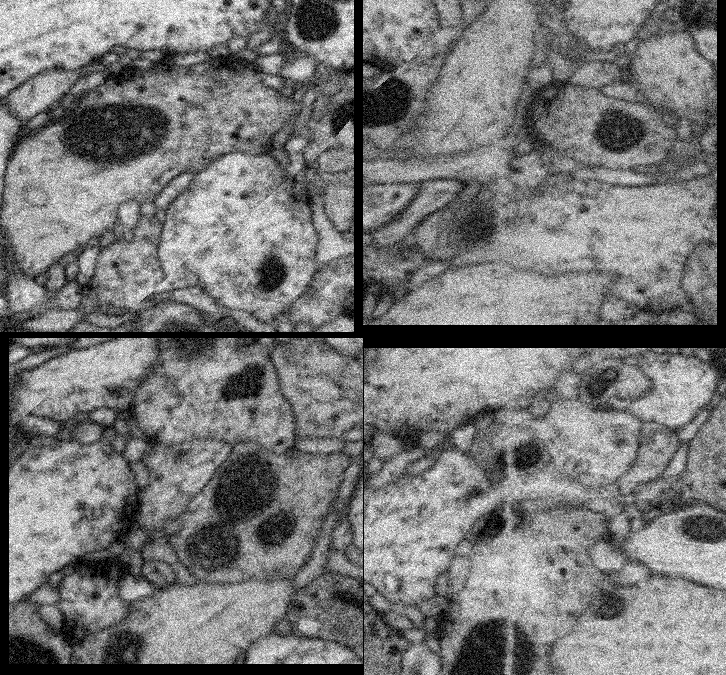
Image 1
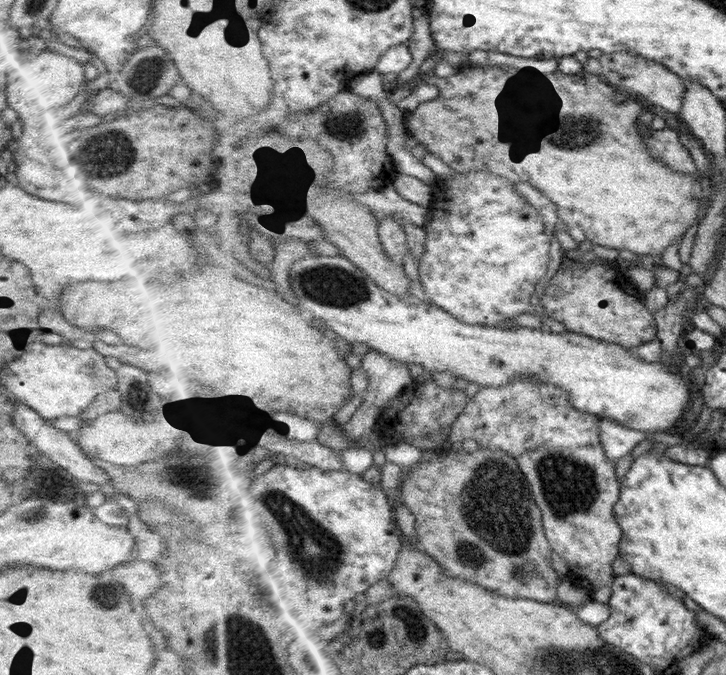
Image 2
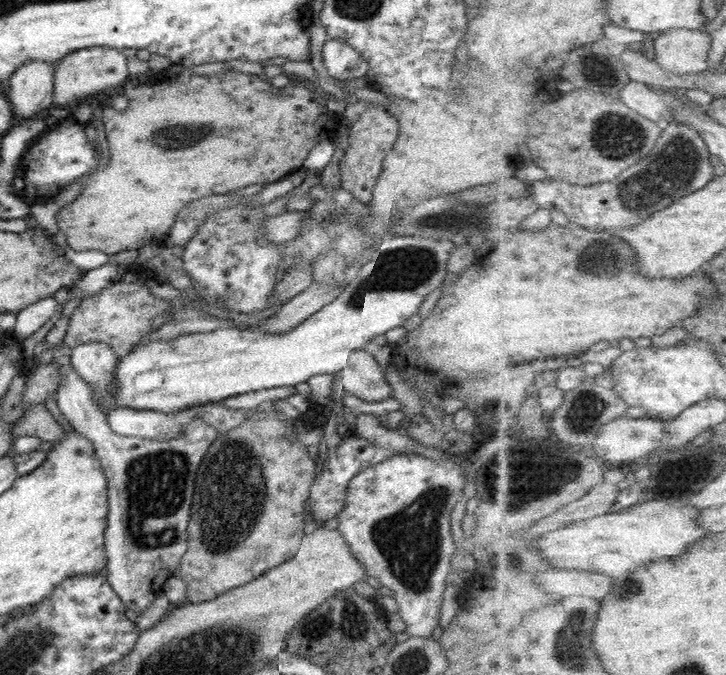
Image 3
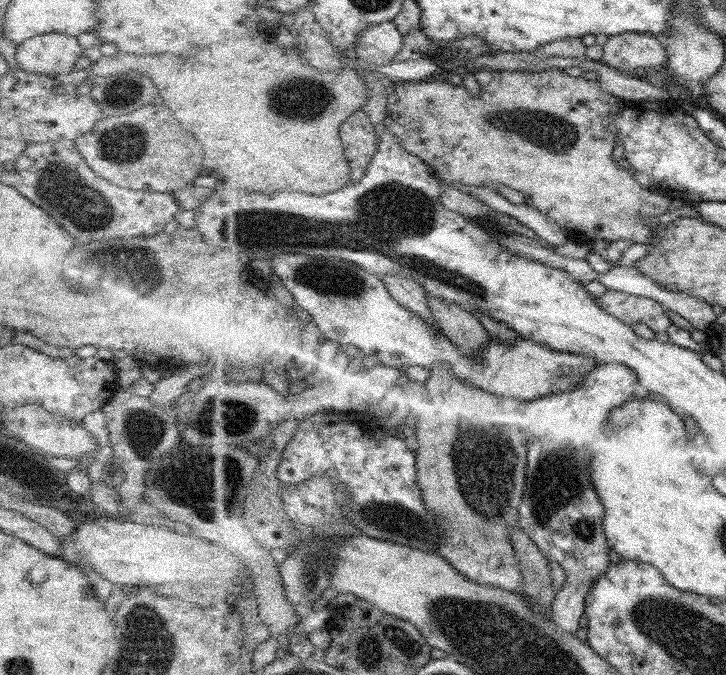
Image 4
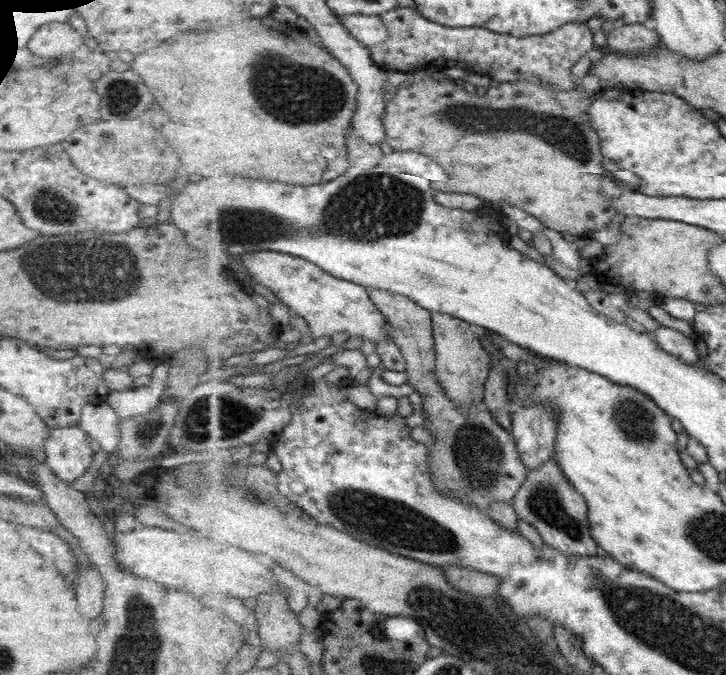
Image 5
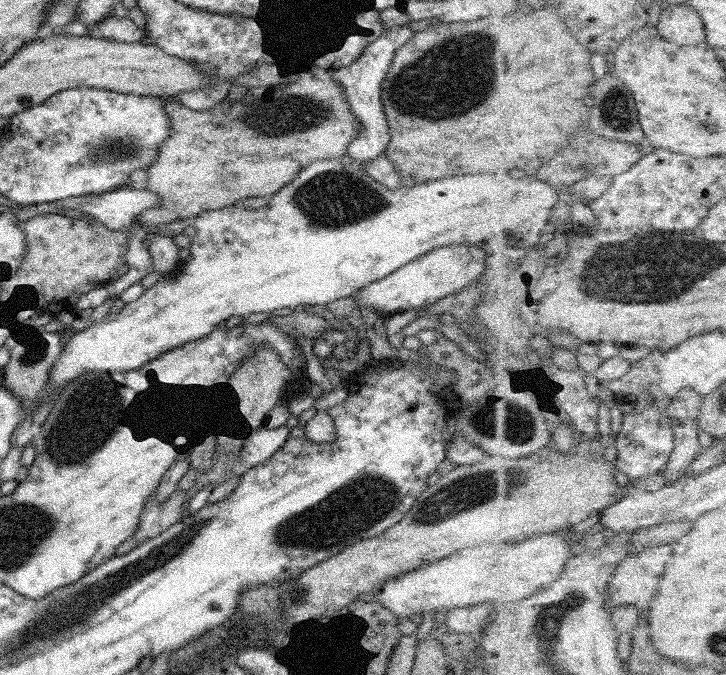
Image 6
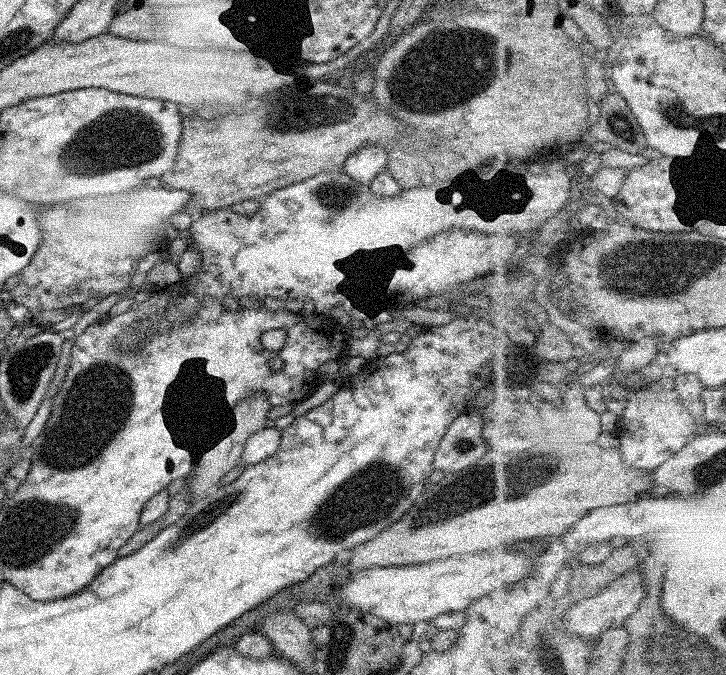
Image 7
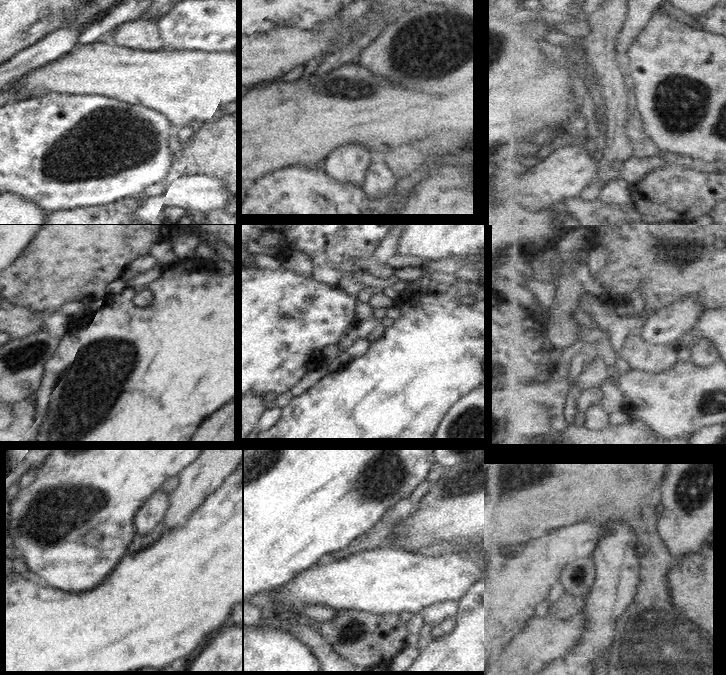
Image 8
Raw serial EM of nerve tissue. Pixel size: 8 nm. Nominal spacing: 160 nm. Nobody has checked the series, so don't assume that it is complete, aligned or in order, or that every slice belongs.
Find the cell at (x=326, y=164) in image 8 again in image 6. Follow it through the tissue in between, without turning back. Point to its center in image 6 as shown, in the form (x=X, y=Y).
(x=362, y=81)

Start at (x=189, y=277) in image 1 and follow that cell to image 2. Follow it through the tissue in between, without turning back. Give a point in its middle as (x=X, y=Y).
(x=589, y=296)

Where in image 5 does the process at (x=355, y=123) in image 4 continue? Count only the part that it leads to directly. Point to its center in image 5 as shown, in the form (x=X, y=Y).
(x=362, y=157)

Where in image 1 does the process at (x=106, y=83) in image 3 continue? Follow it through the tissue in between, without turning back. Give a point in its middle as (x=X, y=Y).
(x=39, y=95)

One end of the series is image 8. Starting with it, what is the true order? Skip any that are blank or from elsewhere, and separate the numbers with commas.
8, 7, 6, 5, 4, 3, 2, 1

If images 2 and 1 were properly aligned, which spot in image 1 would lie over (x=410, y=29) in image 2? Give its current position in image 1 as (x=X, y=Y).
(x=300, y=25)

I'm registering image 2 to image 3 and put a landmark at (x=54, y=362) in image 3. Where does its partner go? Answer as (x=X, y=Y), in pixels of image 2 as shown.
(x=672, y=359)

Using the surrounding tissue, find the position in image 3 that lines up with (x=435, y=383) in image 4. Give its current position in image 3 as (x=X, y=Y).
(x=294, y=389)

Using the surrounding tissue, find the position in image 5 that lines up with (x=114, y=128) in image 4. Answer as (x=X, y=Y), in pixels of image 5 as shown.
(x=97, y=125)

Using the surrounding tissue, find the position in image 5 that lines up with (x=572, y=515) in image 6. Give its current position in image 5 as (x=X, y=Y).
(x=142, y=514)

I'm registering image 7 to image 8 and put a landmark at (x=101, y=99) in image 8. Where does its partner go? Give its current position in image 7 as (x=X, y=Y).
(x=114, y=92)

